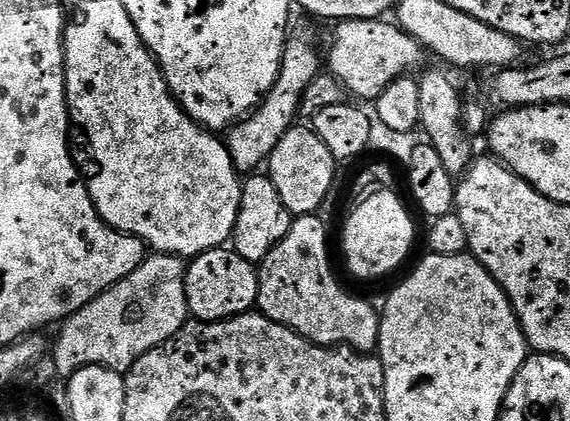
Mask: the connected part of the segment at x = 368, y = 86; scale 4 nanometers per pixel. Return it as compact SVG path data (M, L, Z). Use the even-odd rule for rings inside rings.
M350 18L336 23L337 31L333 34L333 43L327 50L327 70L333 77L338 78L342 86L350 95L353 94L362 103L376 103L379 96L387 90L387 84L391 84L396 78L406 77L413 69L420 64L424 58L427 58L425 47L419 43L406 30L389 20L374 20L372 18Z

